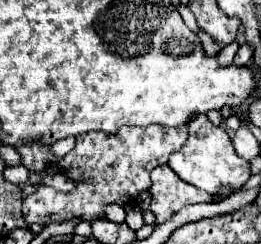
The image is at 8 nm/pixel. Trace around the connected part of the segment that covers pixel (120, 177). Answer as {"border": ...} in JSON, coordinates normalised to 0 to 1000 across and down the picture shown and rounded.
{"border":[[[559,516],[559,525],[460,525],[444,549],[398,549],[398,541],[337,541],[291,566],[291,607],[215,656],[199,639],[184,598],[123,590],[123,598],[77,598],[69,623],[84,631],[84,672],[115,705],[169,697],[192,664],[215,664],[238,689],[238,713],[253,730],[276,730],[291,746],[291,779],[245,795],[215,787],[207,770],[146,770],[146,787],[115,795],[92,820],[92,885],[100,910],[238,910],[268,902],[284,885],[307,885],[314,902],[352,910],[360,893],[398,885],[406,836],[490,836],[506,828],[536,787],[559,787],[575,770],[575,705],[598,680],[628,680],[644,664],[644,639],[674,623],[705,574],[720,533],[705,516],[674,525],[628,525],[628,516]]]}

